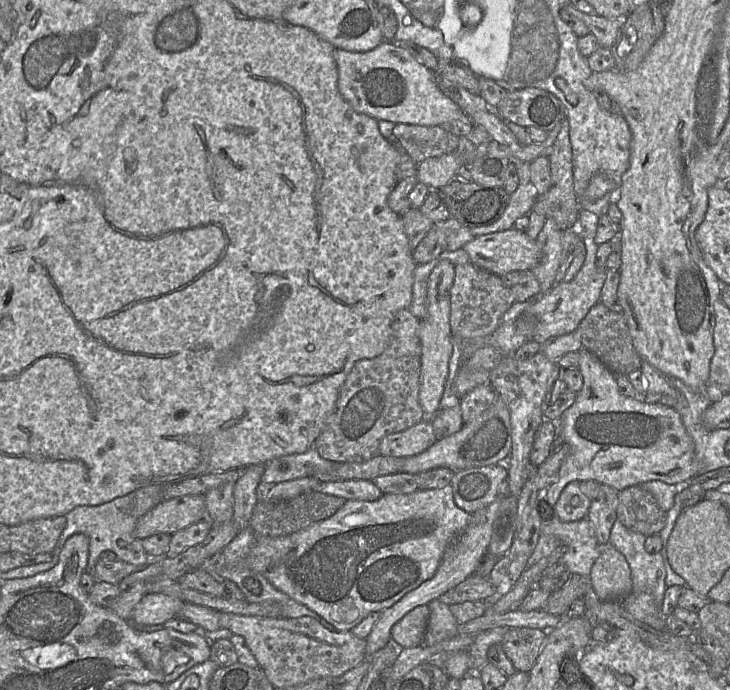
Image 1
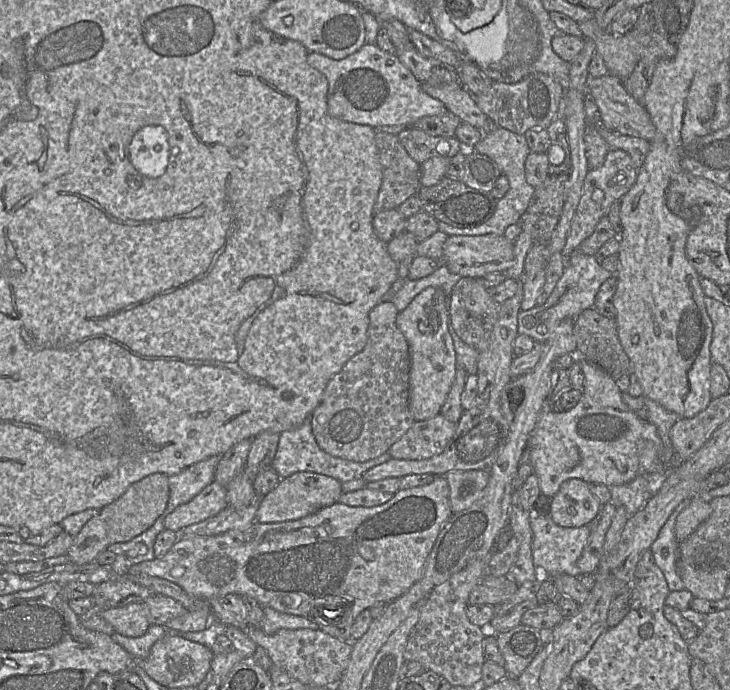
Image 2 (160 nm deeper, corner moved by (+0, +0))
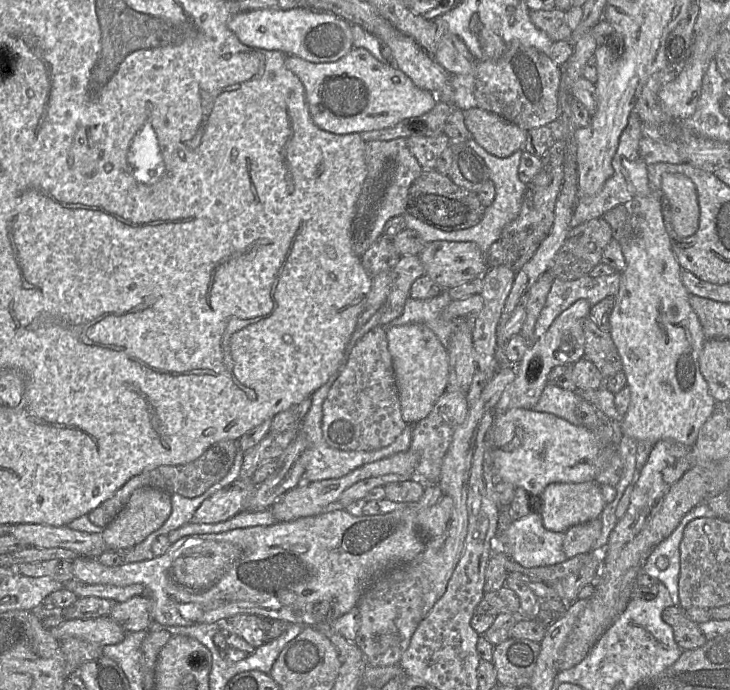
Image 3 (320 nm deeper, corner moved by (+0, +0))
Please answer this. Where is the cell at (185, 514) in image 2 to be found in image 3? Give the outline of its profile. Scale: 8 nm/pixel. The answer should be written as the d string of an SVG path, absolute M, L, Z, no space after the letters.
M238 479L205 499L195 511L191 522L214 524L243 512L256 493L252 480Z

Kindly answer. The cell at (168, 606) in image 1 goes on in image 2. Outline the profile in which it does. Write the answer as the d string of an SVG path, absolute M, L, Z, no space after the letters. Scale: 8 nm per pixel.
M145 602L103 610L103 618L116 633L126 637L141 637L151 626L149 610Z

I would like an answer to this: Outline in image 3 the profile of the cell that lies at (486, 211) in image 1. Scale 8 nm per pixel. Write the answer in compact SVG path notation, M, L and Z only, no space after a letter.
M423 170L409 189L404 213L410 213L440 230L456 231L477 225L484 216L485 208L477 192L458 186L447 175L442 175L437 170Z

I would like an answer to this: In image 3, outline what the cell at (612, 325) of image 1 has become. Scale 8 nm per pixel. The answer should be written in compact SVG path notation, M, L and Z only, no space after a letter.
M590 316L584 319L583 331L585 336L584 357L596 366L603 378L622 371L621 358L610 333L599 329Z

